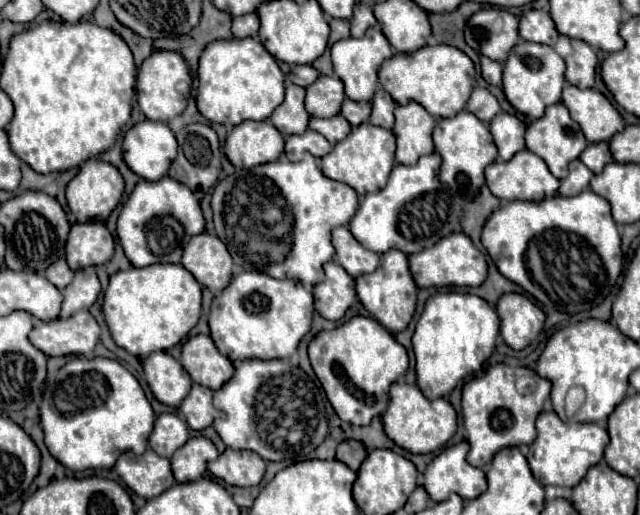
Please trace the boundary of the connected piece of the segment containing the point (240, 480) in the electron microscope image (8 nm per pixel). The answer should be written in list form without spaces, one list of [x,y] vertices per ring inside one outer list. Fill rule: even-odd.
[[[225,449],[215,461],[209,461],[207,469],[229,485],[251,487],[257,485],[265,473],[265,461],[257,453]]]

